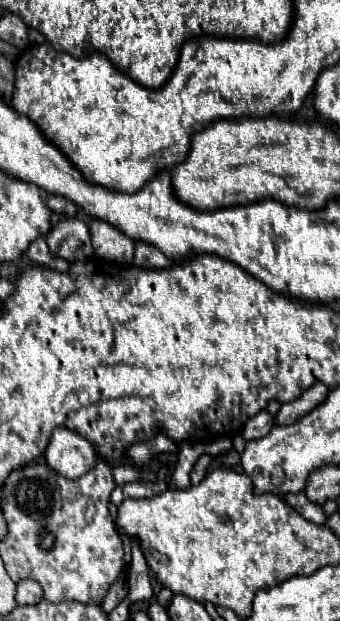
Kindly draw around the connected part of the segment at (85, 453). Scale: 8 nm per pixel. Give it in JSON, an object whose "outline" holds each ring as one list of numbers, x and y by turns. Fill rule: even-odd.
{"outline":[[59,427,53,431,45,451,47,465,67,479,79,479,101,459,95,445,79,433]]}

